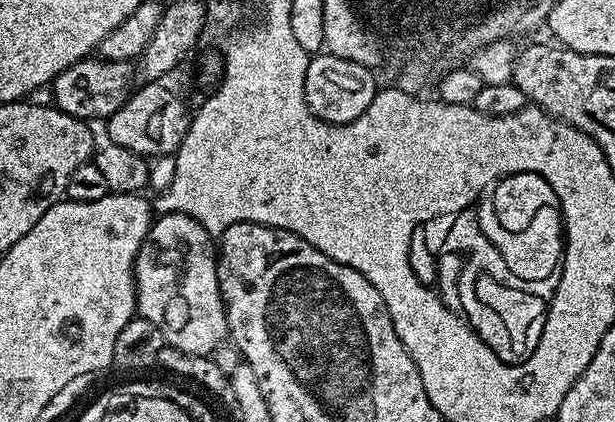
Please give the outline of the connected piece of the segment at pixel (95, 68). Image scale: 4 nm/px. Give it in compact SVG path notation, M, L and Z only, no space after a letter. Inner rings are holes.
M88 57L75 62L51 84L53 103L59 110L84 121L105 121L124 104L133 89L135 67L132 62L109 62L101 57Z

